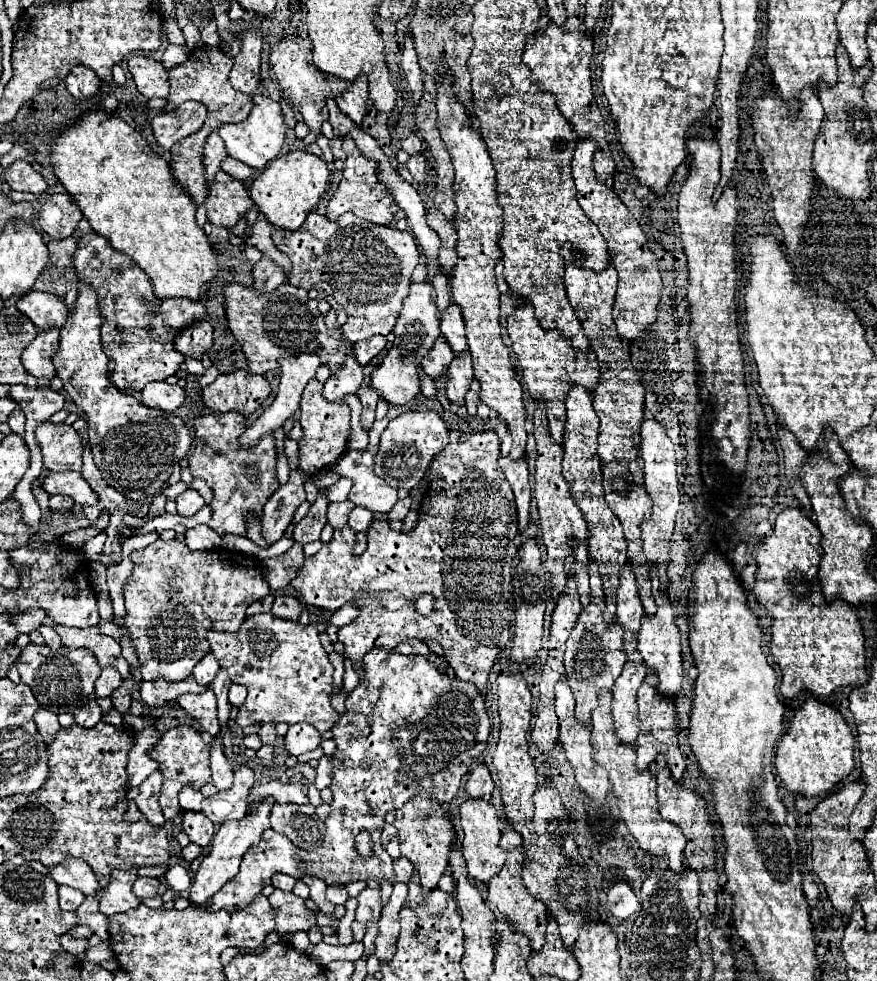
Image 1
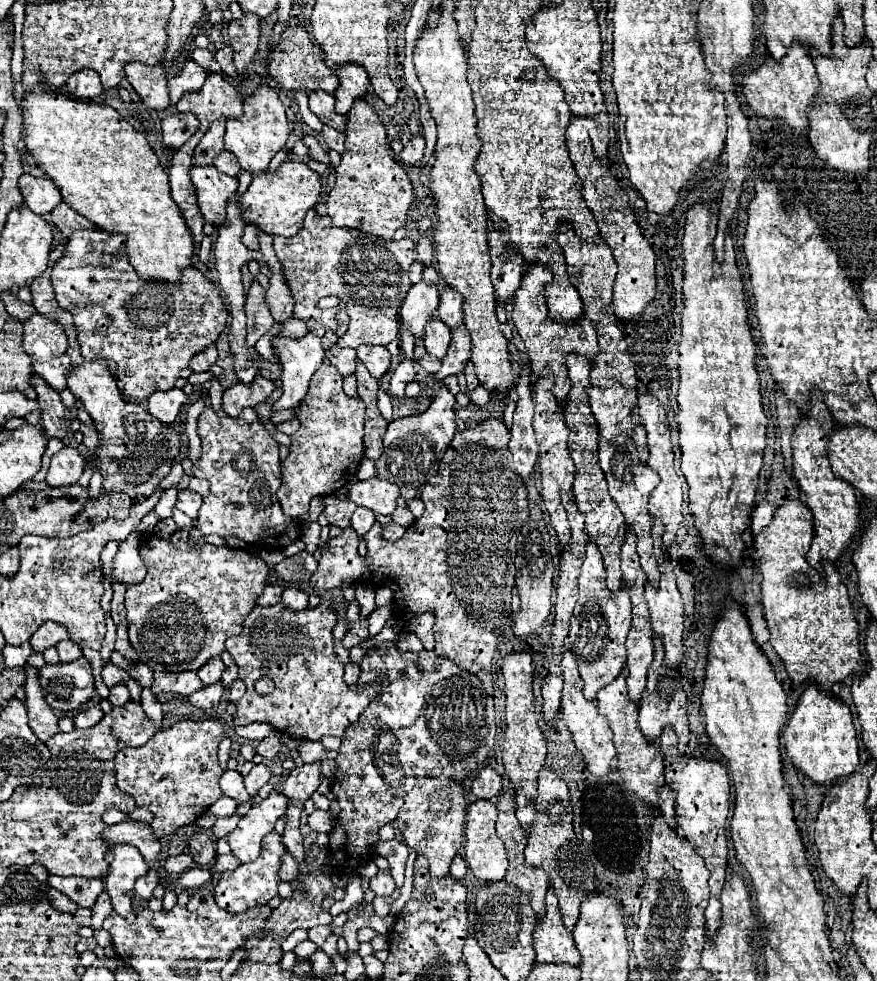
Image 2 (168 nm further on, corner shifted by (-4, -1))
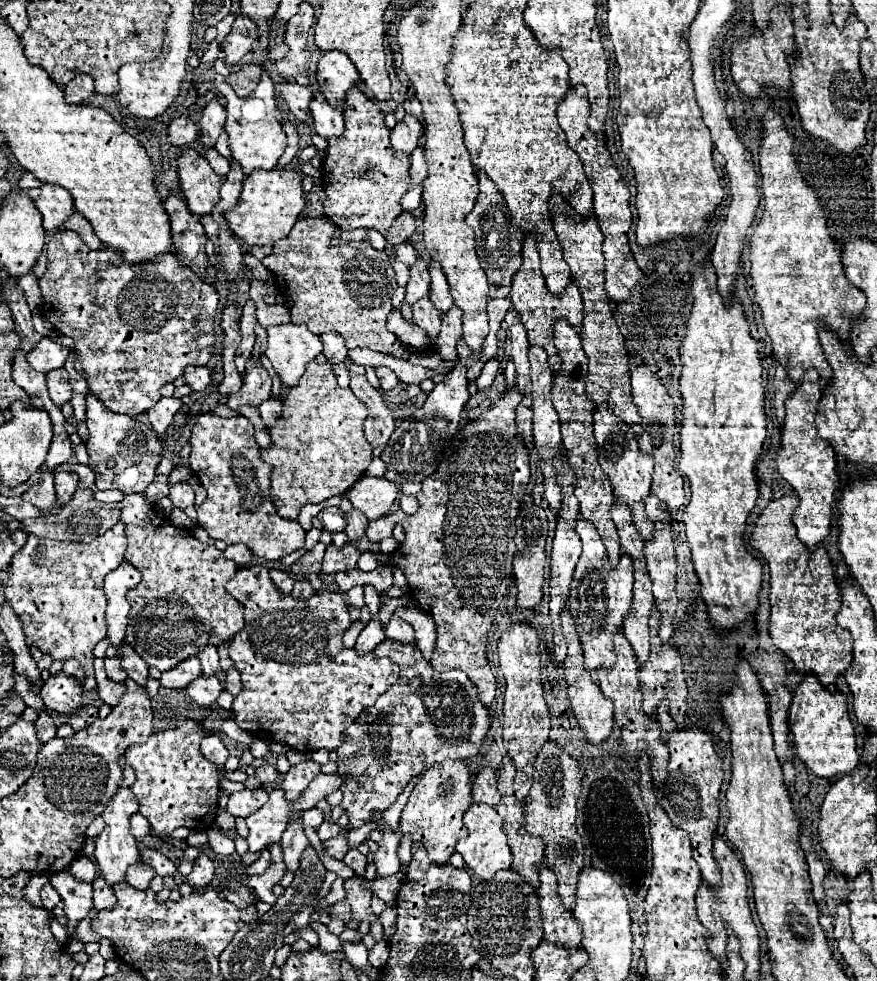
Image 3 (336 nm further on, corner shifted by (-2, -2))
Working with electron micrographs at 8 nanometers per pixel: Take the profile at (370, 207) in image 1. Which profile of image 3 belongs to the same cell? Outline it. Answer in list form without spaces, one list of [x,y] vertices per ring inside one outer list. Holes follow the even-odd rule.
[[[351,87],[347,91],[343,115],[343,135],[327,139],[327,149],[323,153],[321,181],[325,189],[325,217],[343,231],[373,227],[385,233],[401,215],[399,199],[409,185],[409,155],[391,147],[391,131],[385,127],[383,113],[361,89]]]

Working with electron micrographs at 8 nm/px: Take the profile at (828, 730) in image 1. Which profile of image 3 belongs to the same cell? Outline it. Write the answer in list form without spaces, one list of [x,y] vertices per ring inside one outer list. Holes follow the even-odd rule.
[[[807,675],[795,689],[789,707],[789,729],[795,735],[797,755],[815,775],[845,775],[857,767],[859,757],[855,751],[855,731],[847,713],[845,695],[829,693],[815,675]]]

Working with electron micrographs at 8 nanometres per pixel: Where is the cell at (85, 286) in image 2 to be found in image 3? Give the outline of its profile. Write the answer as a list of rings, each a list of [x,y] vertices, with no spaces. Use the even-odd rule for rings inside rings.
[[[57,231],[53,235],[53,239],[49,241],[47,245],[47,271],[43,273],[43,277],[39,279],[39,287],[41,287],[41,295],[43,295],[43,305],[41,305],[41,315],[45,319],[51,321],[51,325],[61,331],[63,335],[71,337],[77,345],[77,357],[83,365],[83,375],[85,375],[85,381],[91,389],[91,393],[113,413],[123,413],[123,415],[129,415],[129,417],[137,417],[139,413],[145,413],[147,409],[151,409],[157,401],[159,401],[159,389],[165,385],[165,383],[173,383],[177,377],[183,375],[183,369],[187,365],[207,365],[207,361],[211,359],[213,351],[215,351],[215,327],[213,327],[213,319],[215,319],[215,311],[217,311],[217,305],[219,305],[219,295],[215,291],[213,285],[205,283],[199,275],[195,275],[191,269],[183,267],[179,261],[177,261],[177,255],[173,253],[167,253],[167,255],[159,255],[157,259],[153,261],[145,261],[145,263],[125,263],[123,255],[111,247],[101,247],[99,251],[93,251],[89,249],[81,239],[79,235],[75,235],[75,231]]]

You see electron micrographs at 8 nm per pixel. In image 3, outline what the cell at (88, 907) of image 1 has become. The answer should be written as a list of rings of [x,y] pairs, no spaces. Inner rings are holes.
[[[99,877],[99,879],[93,881],[93,903],[95,903],[95,909],[97,909],[97,911],[115,905],[113,889],[105,883],[103,877]]]

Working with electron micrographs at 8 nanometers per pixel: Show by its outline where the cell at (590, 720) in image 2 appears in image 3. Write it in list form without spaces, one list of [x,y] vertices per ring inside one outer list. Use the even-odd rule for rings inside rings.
[[[563,615],[563,627],[565,627],[565,637],[567,637],[567,657],[563,661],[563,667],[565,667],[565,681],[567,681],[567,693],[569,693],[569,701],[571,701],[571,707],[573,707],[573,713],[575,713],[575,719],[579,723],[579,727],[587,733],[587,739],[593,743],[593,745],[599,745],[607,739],[607,735],[611,733],[613,729],[613,703],[611,699],[607,699],[601,689],[599,689],[599,683],[597,679],[593,679],[587,671],[585,671],[585,665],[583,665],[583,649],[581,649],[581,641],[579,641],[579,635],[575,631],[575,623],[571,617]]]

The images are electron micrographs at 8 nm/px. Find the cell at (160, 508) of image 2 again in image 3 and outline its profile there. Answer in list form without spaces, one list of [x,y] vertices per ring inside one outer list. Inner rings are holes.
[[[179,463],[179,467],[175,467],[173,473],[169,475],[169,483],[175,485],[175,483],[179,483],[179,481],[187,481],[187,479],[191,479],[191,477],[193,477],[193,471],[191,471],[189,463]]]

